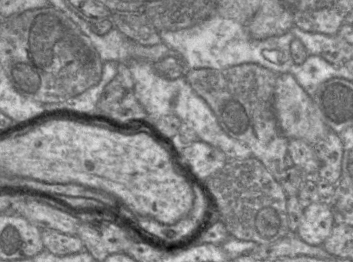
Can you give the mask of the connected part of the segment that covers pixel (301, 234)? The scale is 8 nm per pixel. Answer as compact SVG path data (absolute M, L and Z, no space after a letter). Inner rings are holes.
M321 200L304 208L296 235L309 245L320 246L330 235L334 225L329 205Z

